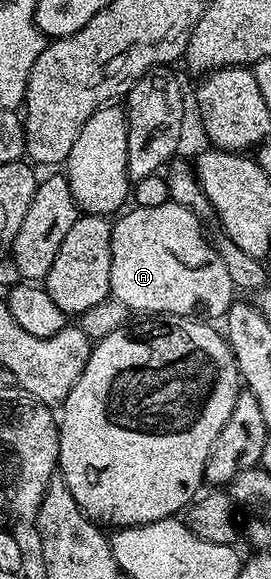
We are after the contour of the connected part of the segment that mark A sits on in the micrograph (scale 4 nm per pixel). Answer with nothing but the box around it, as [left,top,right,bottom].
[111,201,234,317]

